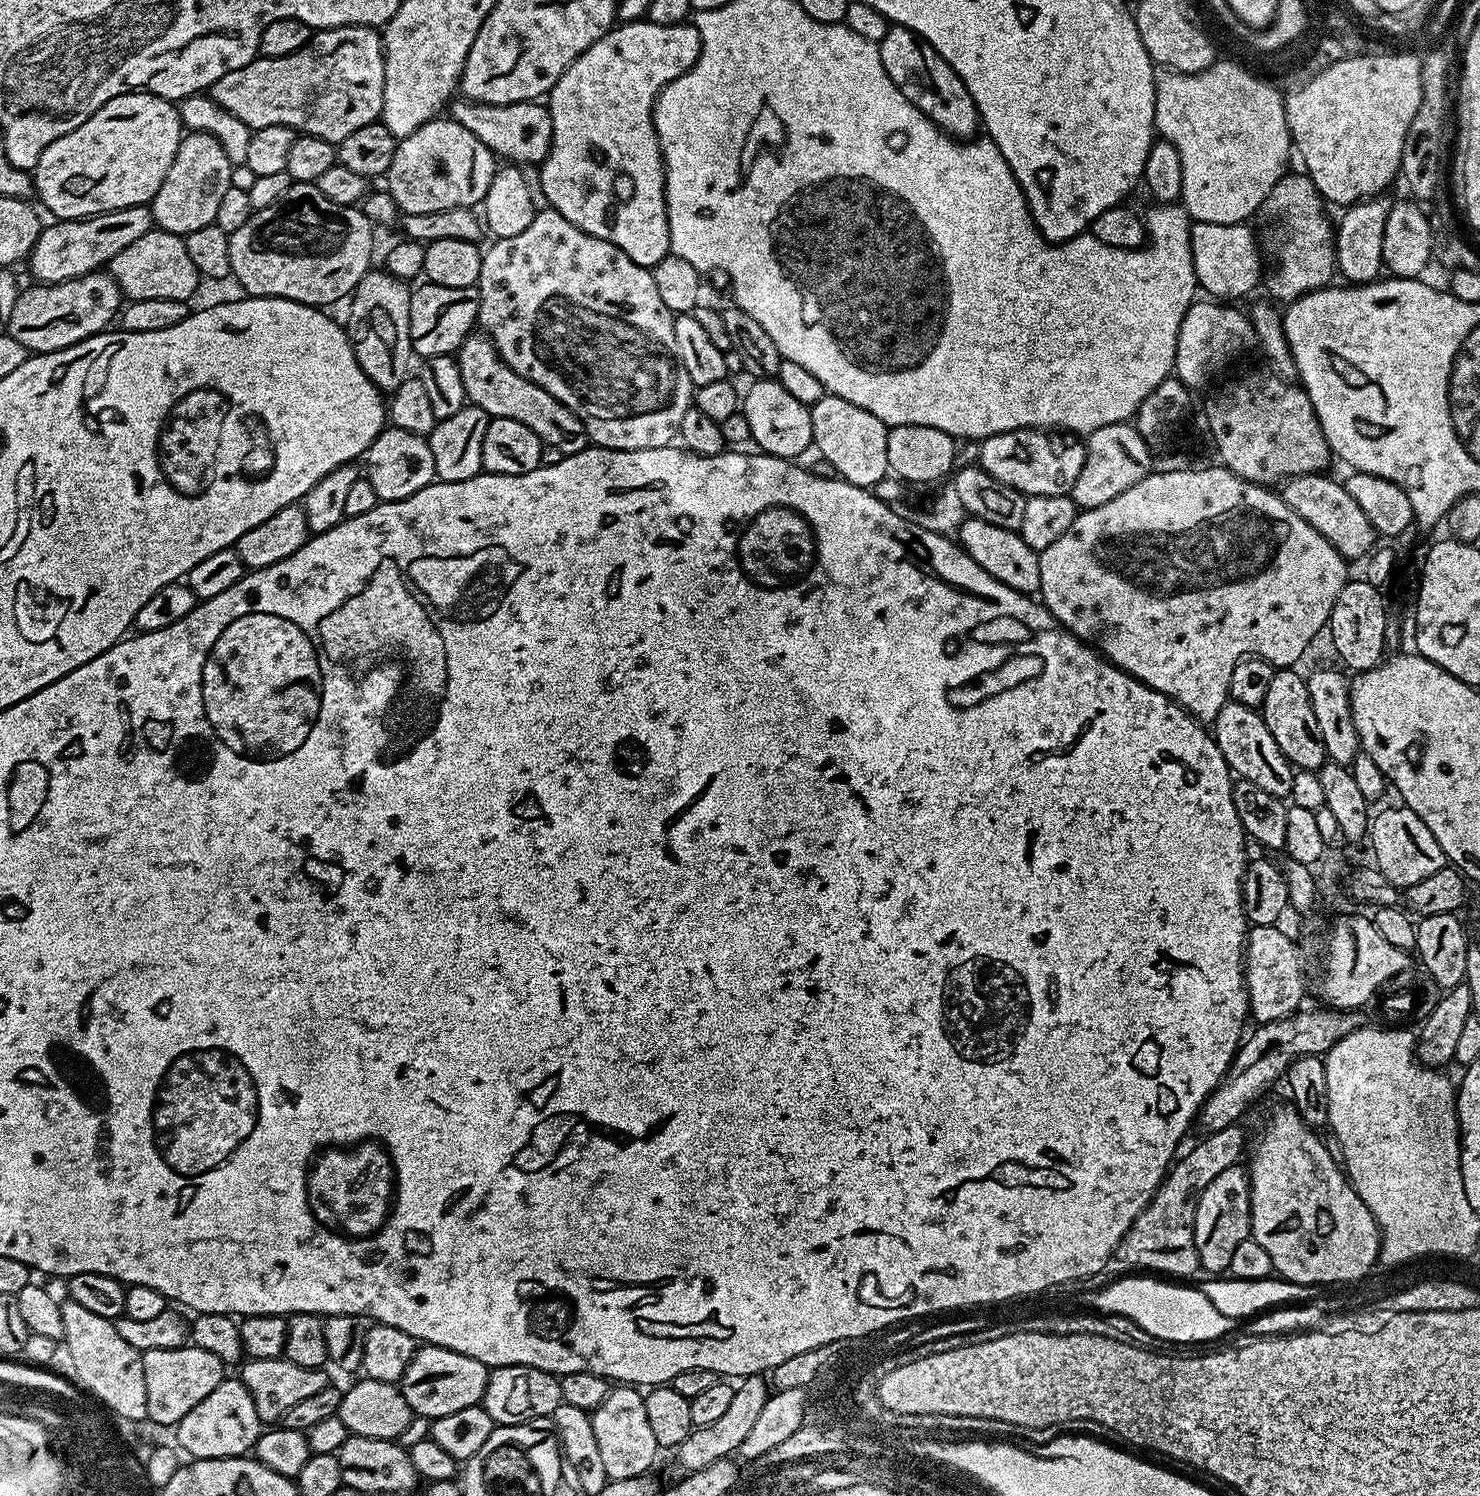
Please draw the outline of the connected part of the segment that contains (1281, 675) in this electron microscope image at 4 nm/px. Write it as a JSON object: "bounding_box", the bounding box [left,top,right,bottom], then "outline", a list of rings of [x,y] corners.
{"bounding_box":[1262,667,1326,770],"outline":[[[1295,667],[1281,668],[1274,674],[1262,705],[1266,730],[1274,734],[1278,750],[1296,770],[1319,770],[1326,763],[1322,734],[1318,734],[1318,718],[1314,718],[1314,706],[1310,706],[1310,690],[1307,679],[1296,673]]]}

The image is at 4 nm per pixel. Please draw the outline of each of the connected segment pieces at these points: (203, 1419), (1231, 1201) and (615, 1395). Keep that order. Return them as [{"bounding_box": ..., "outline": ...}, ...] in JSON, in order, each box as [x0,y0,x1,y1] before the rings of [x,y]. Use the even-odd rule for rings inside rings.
[{"bounding_box":[174,1378,261,1460],"outline":[[[225,1378],[207,1398],[202,1398],[202,1402],[194,1406],[194,1410],[190,1410],[190,1414],[186,1414],[186,1418],[182,1418],[174,1425],[177,1440],[175,1443],[179,1451],[192,1460],[247,1457],[255,1449],[261,1431],[258,1410],[254,1410],[250,1390],[242,1386],[239,1378]]]},{"bounding_box":[1194,1162,1251,1274],"outline":[[[1238,1162],[1222,1170],[1222,1174],[1218,1174],[1218,1178],[1214,1178],[1214,1182],[1210,1182],[1210,1186],[1206,1186],[1198,1198],[1194,1214],[1194,1246],[1198,1246],[1201,1269],[1205,1273],[1208,1271],[1208,1274],[1227,1273],[1235,1248],[1249,1239],[1251,1230],[1248,1170],[1243,1163]]]},{"bounding_box":[591,1386,658,1480],"outline":[[[632,1386],[613,1387],[596,1411],[591,1413],[594,1439],[598,1441],[598,1451],[602,1454],[609,1480],[643,1476],[656,1460],[658,1445],[646,1419],[646,1402],[644,1396],[636,1392],[639,1391]]]}]

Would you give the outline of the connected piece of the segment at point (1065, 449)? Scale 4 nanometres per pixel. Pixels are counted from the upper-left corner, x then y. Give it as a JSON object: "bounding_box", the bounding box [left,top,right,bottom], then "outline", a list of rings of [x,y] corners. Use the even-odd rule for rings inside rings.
{"bounding_box":[979,428,1085,496],"outline":[[[1019,428],[1013,432],[1003,432],[988,436],[979,441],[979,467],[1014,486],[1014,490],[1025,496],[1067,496],[1072,491],[1074,481],[1082,470],[1085,441],[1079,435],[1063,430],[1045,430],[1042,428]]]}

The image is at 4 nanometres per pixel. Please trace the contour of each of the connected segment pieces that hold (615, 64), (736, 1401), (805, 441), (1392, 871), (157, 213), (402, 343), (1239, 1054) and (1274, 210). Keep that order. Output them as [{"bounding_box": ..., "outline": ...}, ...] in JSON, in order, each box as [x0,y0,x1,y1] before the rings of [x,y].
[{"bounding_box":[538,18,700,270],"outline":[[[647,18],[631,22],[620,22],[602,38],[598,38],[598,42],[594,42],[594,46],[587,48],[564,71],[562,78],[558,78],[558,82],[546,97],[548,112],[552,115],[552,149],[548,151],[548,157],[538,168],[540,173],[539,195],[541,197],[545,196],[548,199],[547,207],[553,212],[562,214],[562,218],[566,218],[566,222],[578,226],[583,232],[590,234],[594,238],[608,240],[614,246],[618,246],[618,250],[622,250],[634,262],[638,262],[638,266],[649,270],[655,268],[658,262],[662,262],[662,258],[669,255],[670,252],[668,211],[666,210],[666,198],[664,197],[664,155],[660,149],[656,127],[652,121],[652,111],[656,105],[656,100],[660,97],[661,90],[670,82],[674,82],[674,78],[686,74],[694,66],[694,62],[698,62],[699,53],[700,35],[695,23],[685,22],[674,26],[658,26],[654,22],[647,20]]]},{"bounding_box":[674,1375,770,1473],"outline":[[[763,1375],[746,1376],[739,1381],[734,1398],[718,1422],[705,1428],[697,1428],[675,1449],[674,1456],[678,1463],[684,1467],[685,1473],[697,1472],[719,1460],[729,1459],[746,1442],[746,1434],[754,1427],[758,1414],[762,1414],[762,1406],[766,1406],[770,1395],[770,1384]]]},{"bounding_box":[742,378,813,461],"outline":[[[756,378],[751,381],[752,385],[745,391],[742,396],[742,411],[746,422],[750,422],[750,434],[752,435],[751,443],[757,444],[759,451],[765,456],[777,456],[783,460],[795,461],[796,456],[803,454],[807,448],[813,447],[812,443],[812,414],[809,405],[798,402],[780,385],[779,379],[776,378]]]},{"bounding_box":[1370,807,1446,890],"outline":[[[1406,807],[1388,808],[1377,816],[1373,815],[1370,820],[1371,840],[1372,852],[1376,855],[1375,867],[1400,890],[1407,890],[1414,886],[1414,882],[1422,882],[1422,878],[1430,878],[1430,874],[1446,866],[1446,857],[1442,846],[1438,846],[1438,838],[1426,830],[1426,822],[1422,822],[1418,814]]]},{"bounding_box":[152,131,234,236],"outline":[[[189,131],[181,135],[178,154],[174,154],[174,162],[170,162],[170,170],[166,170],[166,178],[162,178],[162,186],[158,186],[158,194],[154,194],[152,203],[152,223],[159,231],[172,232],[175,236],[188,236],[194,230],[202,230],[202,226],[216,223],[218,206],[226,195],[226,190],[232,187],[231,172],[234,165],[226,156],[221,142],[214,132]]]},{"bounding_box":[346,270,414,394],"outline":[[[370,270],[358,282],[355,292],[350,297],[352,309],[348,312],[348,324],[346,331],[352,342],[352,349],[356,355],[358,366],[374,382],[374,386],[380,389],[381,393],[391,394],[404,379],[410,375],[408,363],[414,360],[414,353],[410,338],[410,298],[409,285],[396,276],[391,276],[386,270]]]},{"bounding_box":[1198,1006,1361,1133],"outline":[[[1324,1006],[1321,1012],[1299,1010],[1292,1016],[1253,1027],[1252,1037],[1250,1037],[1250,1032],[1236,1052],[1236,1057],[1233,1058],[1228,1073],[1200,1107],[1198,1124],[1204,1127],[1205,1133],[1226,1130],[1232,1124],[1240,1124],[1243,1116],[1248,1112],[1248,1107],[1279,1076],[1281,1079],[1287,1073],[1293,1060],[1299,1056],[1320,1056],[1329,1052],[1339,1040],[1346,1038],[1346,1034],[1361,1027],[1360,1015],[1361,1013],[1356,1010],[1341,1010]]]},{"bounding_box":[1262,171,1336,302],"outline":[[[1289,171],[1270,190],[1262,207],[1263,214],[1280,216],[1280,233],[1272,240],[1272,269],[1267,269],[1266,284],[1273,301],[1291,302],[1307,292],[1317,292],[1333,283],[1336,267],[1334,224],[1324,213],[1326,201],[1314,182],[1303,171]]]}]

